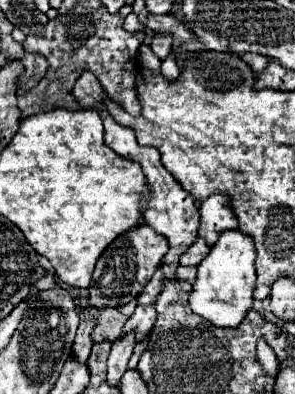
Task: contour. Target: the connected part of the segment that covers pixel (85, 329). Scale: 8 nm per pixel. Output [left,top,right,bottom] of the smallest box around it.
[71,320,95,364]

